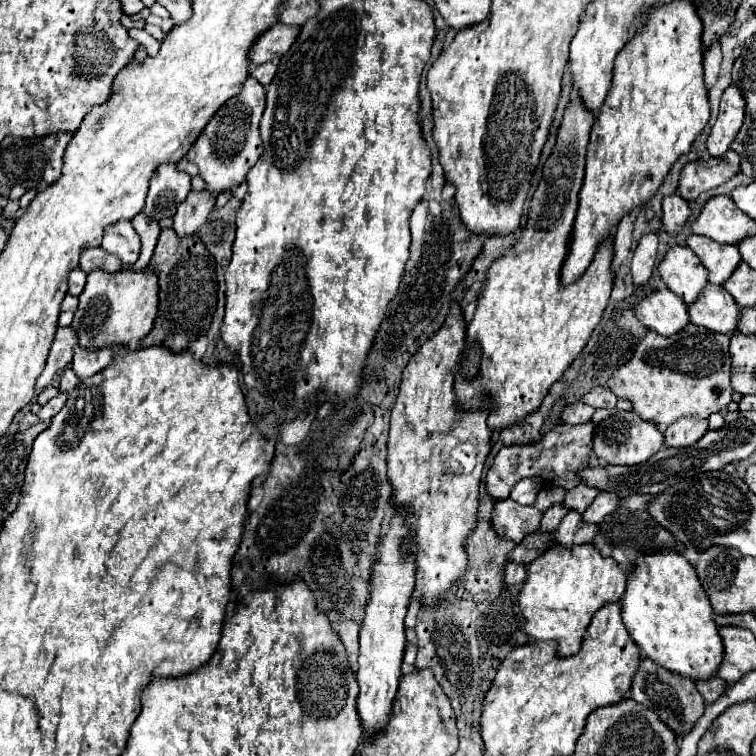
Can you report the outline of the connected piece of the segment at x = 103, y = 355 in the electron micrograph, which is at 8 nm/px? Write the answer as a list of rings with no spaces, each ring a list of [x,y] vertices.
[[[74,347],[74,359],[72,359],[72,371],[78,379],[92,377],[106,369],[114,359],[114,351],[106,347],[106,351],[82,351],[82,347]]]

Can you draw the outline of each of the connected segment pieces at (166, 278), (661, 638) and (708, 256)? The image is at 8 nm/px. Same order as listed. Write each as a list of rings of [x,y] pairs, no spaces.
[[[162,229],[148,269],[150,273],[158,275],[160,307],[154,327],[142,345],[144,347],[164,345],[172,353],[182,353],[202,333],[206,333],[212,323],[212,315],[216,311],[216,291],[218,291],[214,259],[206,251],[206,247],[202,247],[200,239],[196,237],[178,239],[178,235],[174,235],[174,229]]]
[[[664,551],[638,559],[634,573],[628,575],[628,587],[620,603],[622,621],[644,657],[694,681],[716,675],[724,659],[722,637],[714,621],[710,599],[702,591],[696,569],[684,555]]]
[[[690,235],[686,243],[710,271],[710,283],[714,285],[724,285],[724,281],[736,271],[742,261],[734,245],[720,245],[714,239],[702,235]]]

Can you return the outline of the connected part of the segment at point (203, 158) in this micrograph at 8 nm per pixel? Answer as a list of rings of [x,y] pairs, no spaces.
[[[248,77],[244,83],[244,91],[240,91],[236,97],[228,99],[216,115],[210,119],[190,153],[186,155],[190,163],[196,163],[200,169],[200,177],[206,183],[206,191],[218,197],[224,191],[230,191],[232,187],[240,185],[246,179],[248,169],[258,161],[258,155],[262,155],[262,139],[258,133],[260,119],[266,107],[266,91],[264,87]]]

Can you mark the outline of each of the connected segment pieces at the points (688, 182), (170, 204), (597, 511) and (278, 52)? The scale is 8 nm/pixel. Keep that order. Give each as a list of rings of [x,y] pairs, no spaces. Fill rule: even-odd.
[[[726,151],[726,155],[714,159],[700,159],[688,163],[682,169],[678,193],[686,201],[696,201],[700,193],[714,189],[722,183],[728,183],[740,171],[740,159],[734,151]]]
[[[162,165],[150,179],[144,215],[152,221],[174,217],[178,205],[190,193],[190,177],[182,175],[176,165]]]
[[[602,491],[602,493],[592,501],[592,505],[582,513],[582,517],[584,517],[584,521],[588,521],[588,523],[600,523],[606,515],[614,513],[614,511],[620,509],[620,507],[622,507],[620,495],[610,493],[610,491]]]
[[[278,23],[274,27],[270,27],[266,33],[260,35],[260,39],[254,43],[252,51],[250,51],[250,59],[252,63],[260,65],[266,61],[278,61],[298,39],[298,25],[284,25]]]

